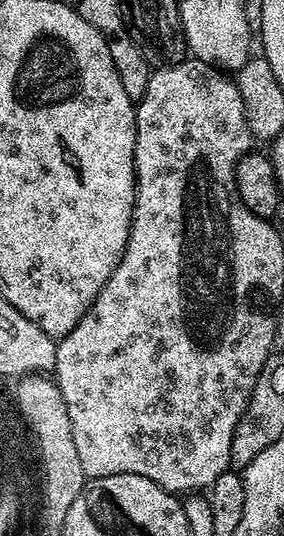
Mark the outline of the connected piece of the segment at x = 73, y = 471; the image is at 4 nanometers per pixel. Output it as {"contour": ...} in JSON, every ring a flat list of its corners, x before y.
{"contour":[[29,374,19,379,20,406,28,414,28,422,36,426,40,434,40,446,44,446,44,466,48,466,48,514,66,514,70,504,84,490,86,475,82,460,78,460,78,448,74,448,74,432,70,416,66,412,66,400,62,400,60,387,51,377,42,374]]}

